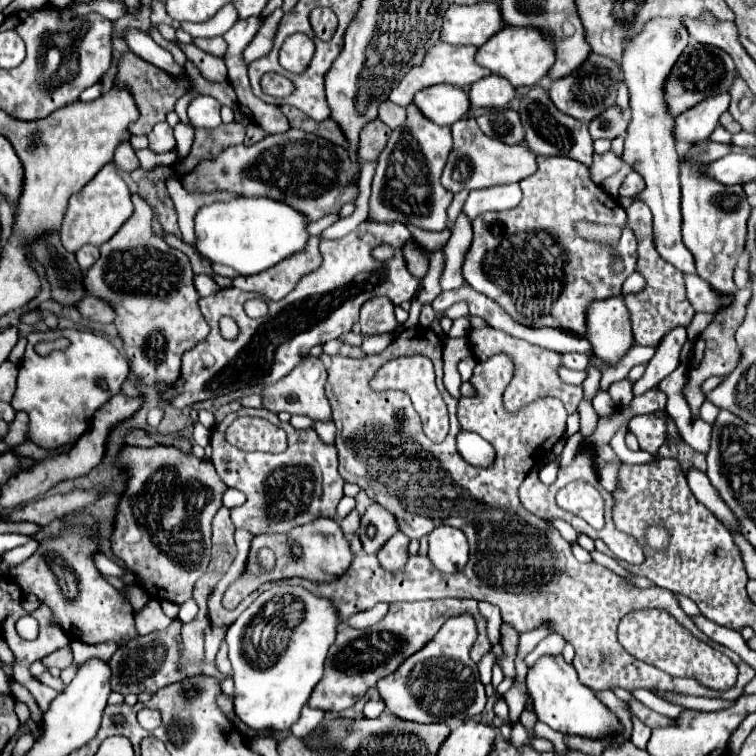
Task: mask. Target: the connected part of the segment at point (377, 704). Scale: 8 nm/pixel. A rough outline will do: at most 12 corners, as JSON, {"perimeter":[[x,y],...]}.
{"perimeter":[[368,701],[364,705],[364,717],[376,719],[384,711],[382,701]]}

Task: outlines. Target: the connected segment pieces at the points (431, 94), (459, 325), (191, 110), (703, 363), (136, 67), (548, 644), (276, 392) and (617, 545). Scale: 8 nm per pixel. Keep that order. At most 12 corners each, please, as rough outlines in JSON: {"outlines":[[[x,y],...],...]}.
{"outlines":[[[432,85],[414,97],[436,125],[470,111],[468,87]],[[466,317],[454,321],[448,335],[468,337],[470,323]],[[194,95],[188,117],[196,129],[214,129],[220,103],[210,95]],[[752,289],[716,313],[694,343],[684,395],[692,419],[706,401],[702,383],[740,361],[734,331]],[[126,53],[118,87],[140,109],[132,135],[148,135],[166,121],[186,83]],[[560,635],[542,639],[524,662],[532,666],[542,655],[560,655],[564,639]],[[304,357],[262,389],[262,407],[332,419],[326,367]],[[612,493],[606,501],[606,527],[596,535],[618,559],[640,565],[644,549],[632,535],[620,533],[612,523]]]}

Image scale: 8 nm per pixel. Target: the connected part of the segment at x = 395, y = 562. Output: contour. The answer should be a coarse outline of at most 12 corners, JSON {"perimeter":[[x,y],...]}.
{"perimeter":[[396,533],[378,551],[380,565],[390,571],[408,561],[408,541]]}

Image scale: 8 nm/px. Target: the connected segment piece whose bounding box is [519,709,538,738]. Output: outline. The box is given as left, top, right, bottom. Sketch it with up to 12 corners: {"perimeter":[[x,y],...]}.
{"perimeter":[[524,709],[519,721],[534,737],[533,728],[538,721],[535,711]]}

